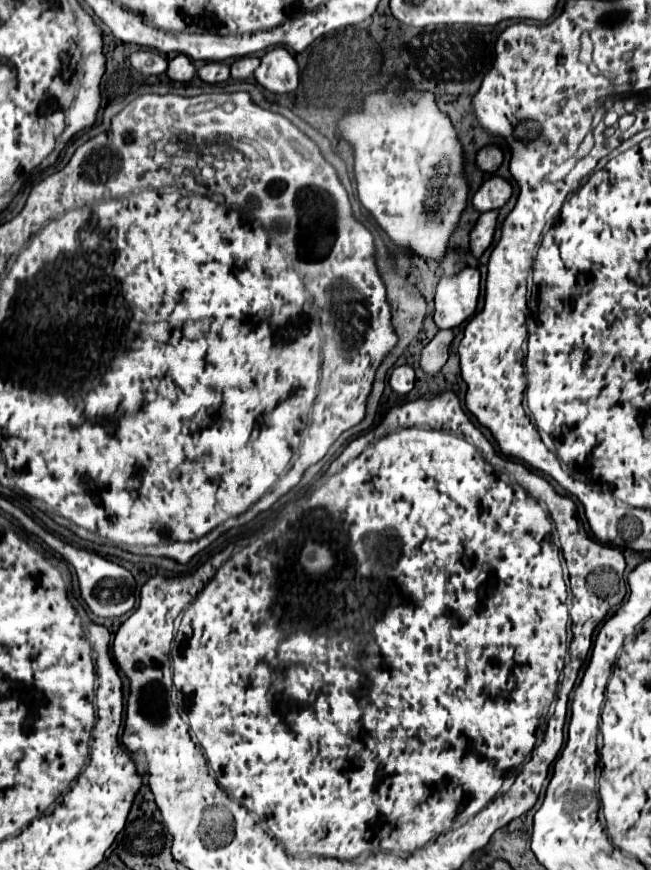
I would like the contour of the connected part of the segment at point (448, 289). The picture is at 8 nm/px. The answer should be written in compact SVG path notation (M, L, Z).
M464 267L456 275L444 275L436 287L434 323L452 329L476 313L480 295L480 271Z

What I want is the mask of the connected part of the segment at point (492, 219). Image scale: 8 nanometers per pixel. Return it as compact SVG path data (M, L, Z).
M498 211L482 213L480 219L476 221L474 229L470 231L470 251L476 259L480 259L480 255L492 243L492 235L494 235L494 227L496 227L496 215L498 215Z

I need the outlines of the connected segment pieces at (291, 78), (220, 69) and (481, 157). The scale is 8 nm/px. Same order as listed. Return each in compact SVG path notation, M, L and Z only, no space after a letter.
M276 47L260 59L260 67L254 71L254 77L272 93L290 93L298 87L298 63L284 47Z
M206 63L198 69L198 77L206 83L222 83L230 77L230 67L226 63Z
M486 145L476 155L476 165L484 173L496 173L496 169L502 165L504 155L496 145Z

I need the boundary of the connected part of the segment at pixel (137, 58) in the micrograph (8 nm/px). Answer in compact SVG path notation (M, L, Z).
M136 51L130 55L130 61L142 75L160 75L168 67L168 61L158 51Z

